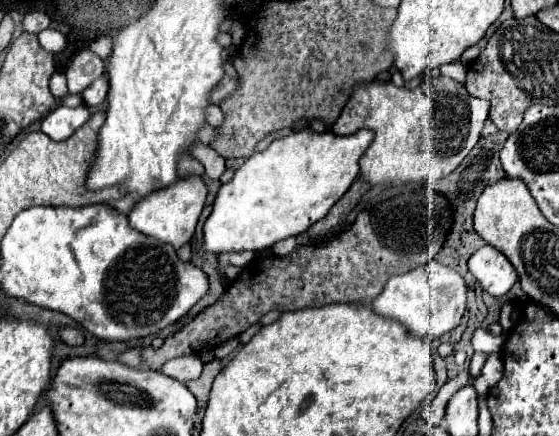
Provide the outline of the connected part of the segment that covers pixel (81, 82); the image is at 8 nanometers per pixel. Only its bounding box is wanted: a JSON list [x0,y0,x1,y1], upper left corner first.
[68,51,104,93]

